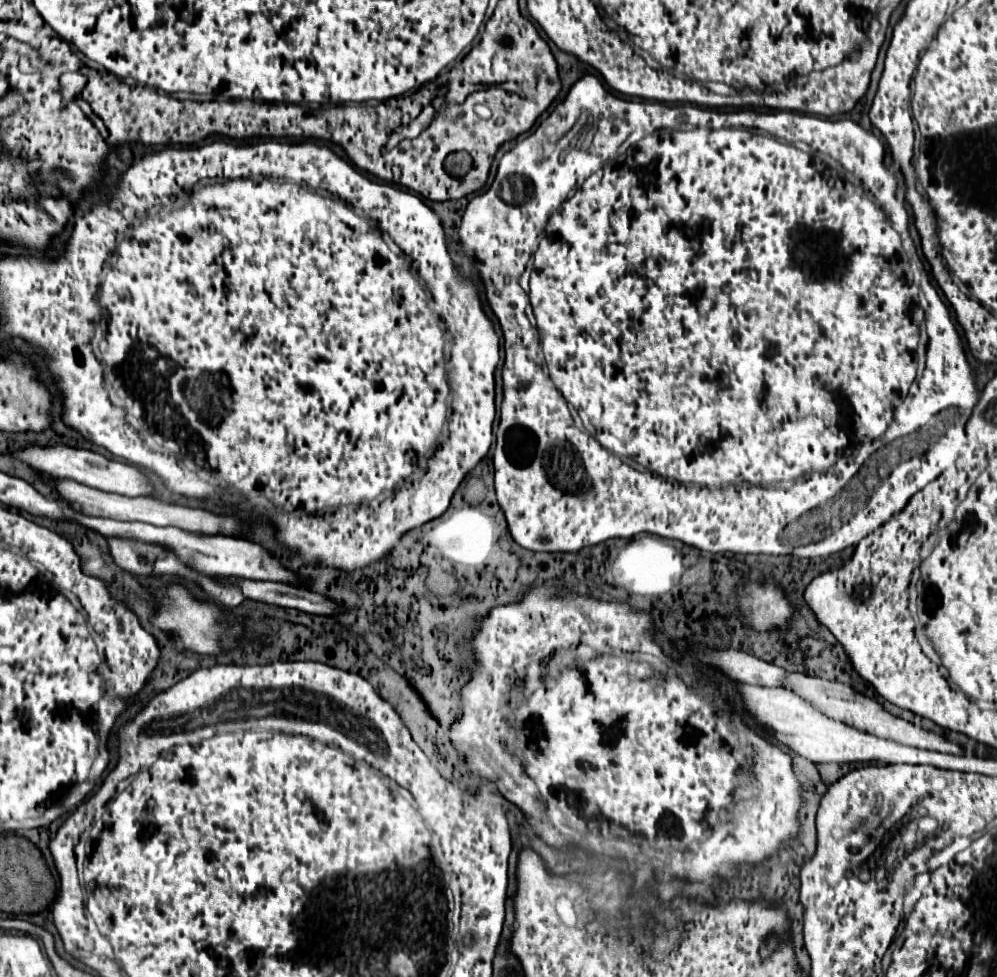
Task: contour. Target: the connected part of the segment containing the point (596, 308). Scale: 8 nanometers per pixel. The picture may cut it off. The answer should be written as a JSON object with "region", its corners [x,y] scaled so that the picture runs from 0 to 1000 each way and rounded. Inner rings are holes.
{"region":[[[586,77],[582,82],[578,83],[570,97],[566,99],[566,103],[562,103],[556,114],[542,126],[542,130],[534,136],[524,142],[522,146],[518,146],[504,163],[502,163],[502,169],[499,169],[499,177],[497,177],[497,183],[493,187],[493,191],[475,202],[463,222],[463,230],[459,234],[459,245],[461,245],[461,255],[465,257],[467,263],[475,265],[479,269],[479,279],[481,279],[481,286],[485,290],[485,298],[487,298],[487,304],[489,304],[489,312],[491,316],[495,318],[495,322],[499,324],[502,329],[502,335],[504,335],[504,343],[506,343],[506,376],[504,376],[504,390],[506,390],[506,408],[504,408],[504,415],[502,415],[502,435],[499,435],[499,441],[497,441],[497,462],[495,462],[495,474],[497,474],[497,507],[499,507],[499,515],[504,519],[504,523],[508,525],[508,533],[510,533],[510,541],[516,550],[516,554],[520,558],[524,558],[526,562],[532,562],[532,564],[580,564],[584,560],[590,560],[590,558],[600,558],[608,552],[616,552],[616,550],[626,550],[626,552],[632,552],[640,546],[656,546],[656,548],[664,548],[668,552],[680,552],[688,558],[694,558],[698,562],[704,562],[704,564],[712,564],[712,566],[724,566],[724,564],[734,564],[734,566],[766,566],[766,568],[798,568],[798,570],[828,570],[828,568],[835,568],[835,566],[843,566],[845,562],[853,560],[853,558],[861,558],[863,552],[867,552],[871,546],[875,546],[877,541],[881,541],[885,537],[885,533],[889,535],[891,529],[899,527],[901,523],[905,523],[911,515],[911,511],[921,505],[923,501],[927,501],[933,492],[937,492],[947,480],[951,480],[959,468],[963,466],[967,453],[969,453],[969,445],[967,445],[967,435],[977,419],[977,415],[981,412],[981,398],[977,394],[977,386],[975,386],[975,378],[969,369],[969,363],[967,363],[967,357],[965,357],[965,349],[961,345],[961,339],[953,327],[953,320],[949,316],[949,312],[943,308],[939,296],[931,290],[931,281],[925,273],[925,267],[921,265],[919,261],[919,255],[917,255],[917,249],[911,241],[911,220],[909,222],[893,222],[895,216],[909,216],[907,214],[907,208],[901,204],[901,187],[899,187],[899,181],[895,179],[895,175],[887,169],[887,148],[885,144],[875,138],[873,134],[867,134],[861,126],[853,124],[853,122],[843,122],[843,124],[830,124],[830,122],[822,122],[822,120],[816,120],[816,118],[804,118],[804,116],[792,116],[792,114],[780,114],[780,116],[767,116],[757,112],[743,112],[737,113],[731,116],[720,116],[718,112],[702,111],[698,107],[685,105],[682,107],[668,107],[662,104],[652,103],[628,103],[628,101],[620,101],[618,97],[614,97],[612,93],[608,93],[608,89],[605,84],[596,77]],[[584,116],[592,116],[594,120],[594,130],[592,134],[594,136],[576,136],[576,128],[584,128],[582,118]],[[602,140],[610,140],[612,142],[612,148],[608,150],[608,144],[606,144],[606,161],[610,161],[610,165],[606,165],[602,169],[602,173],[596,175],[596,155],[604,155],[602,153]],[[560,146],[562,150],[566,150],[570,157],[582,157],[582,159],[562,159],[560,155]],[[590,169],[590,175],[588,179],[584,181],[584,175],[588,173]],[[538,257],[538,264],[536,264],[536,270],[538,275],[544,277],[543,282],[540,281],[539,276],[536,275],[533,279],[532,285],[532,298],[527,300],[521,291],[522,281],[528,275],[529,269],[534,262],[534,259]],[[808,259],[820,259],[816,261],[816,265],[812,265],[810,269],[812,271],[820,271],[820,275],[824,273],[826,279],[820,281],[816,279],[812,273],[810,277],[806,277],[806,271],[808,267],[802,267],[798,269],[798,263],[808,263]],[[533,311],[538,324],[538,335],[534,339],[534,333],[526,320],[526,314]],[[570,412],[574,412],[574,417],[578,419],[584,435],[586,435],[586,441],[580,439],[576,435],[576,429],[574,429],[574,423],[570,419]],[[881,449],[887,449],[887,458],[879,460],[879,462],[873,462],[873,464],[863,464],[863,458],[865,455],[875,455],[877,451]],[[885,462],[885,468],[883,468],[883,474],[897,474],[901,472],[899,478],[895,480],[881,480],[877,476],[881,474],[875,474],[873,478],[873,468],[875,464],[881,464]],[[632,474],[638,474],[642,476],[644,480],[640,482],[638,478],[634,478]],[[869,482],[875,486],[873,490],[869,490],[867,486],[863,488],[863,484]],[[830,517],[830,531],[828,533],[800,533],[804,527],[816,523],[816,521],[824,521]]]}

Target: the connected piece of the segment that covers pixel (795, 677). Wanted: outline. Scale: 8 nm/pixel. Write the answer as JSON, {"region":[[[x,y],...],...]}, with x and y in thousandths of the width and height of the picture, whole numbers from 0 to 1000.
{"region":[[[792,689],[790,691],[790,701],[786,701],[786,705],[798,709],[800,713],[806,713],[810,720],[818,722],[818,726],[822,726],[822,730],[826,730],[828,734],[835,734],[839,738],[847,738],[849,742],[855,742],[863,748],[893,756],[893,758],[903,758],[903,763],[915,763],[921,767],[933,767],[933,769],[945,769],[945,771],[957,771],[957,773],[969,773],[965,765],[949,758],[947,754],[927,748],[903,734],[893,732],[883,720],[879,720],[877,715],[859,709],[855,703],[847,701],[847,699],[839,699],[839,697],[826,697],[822,693],[812,693],[812,691],[804,691],[804,689]]]}

